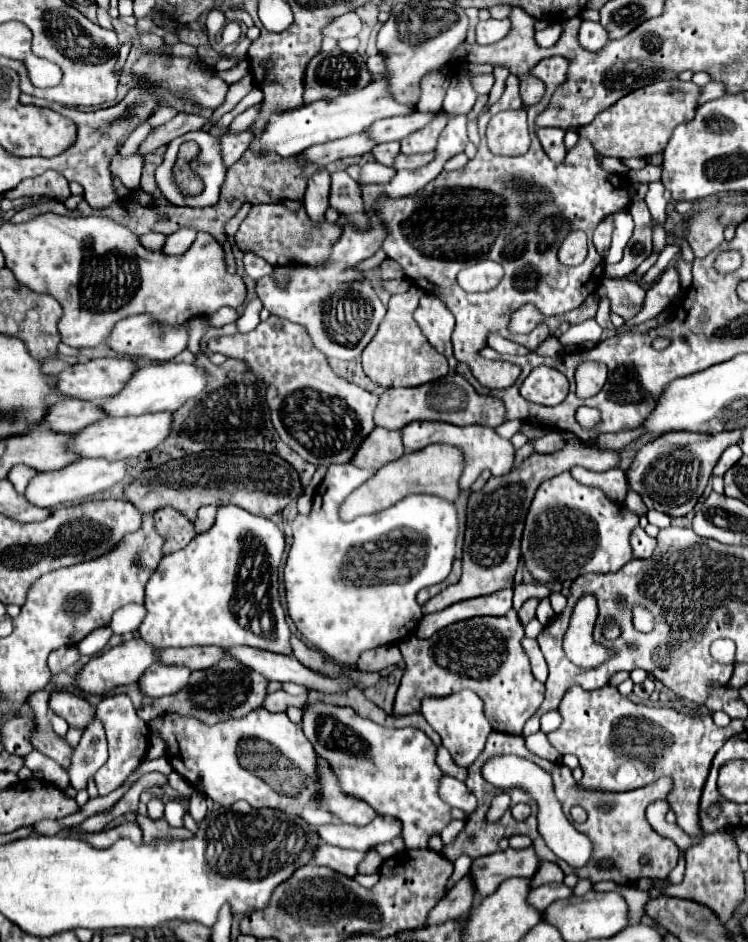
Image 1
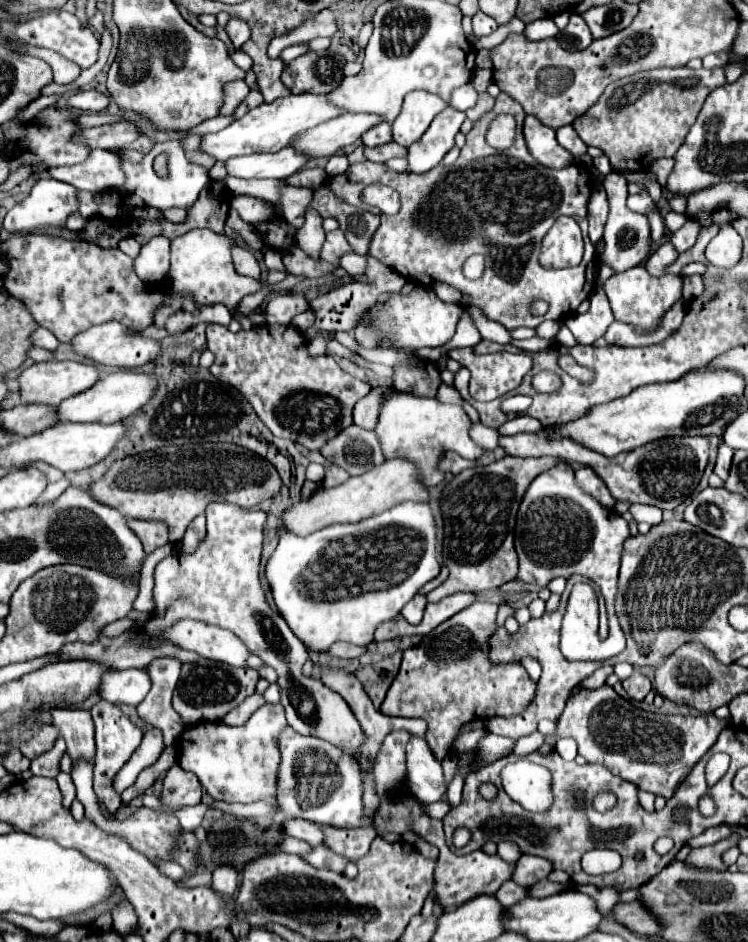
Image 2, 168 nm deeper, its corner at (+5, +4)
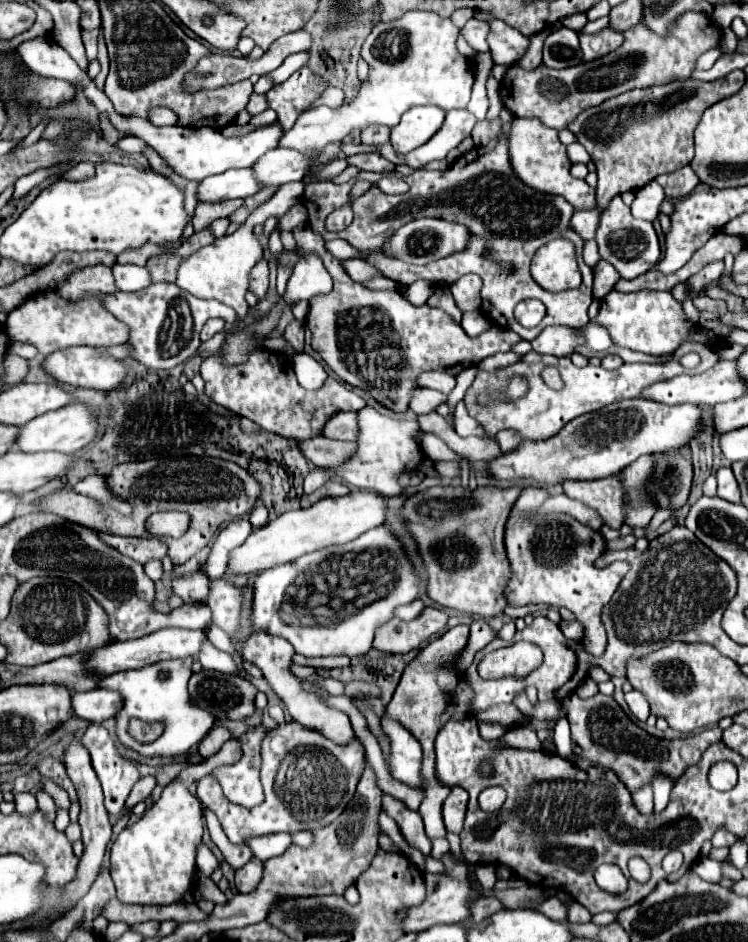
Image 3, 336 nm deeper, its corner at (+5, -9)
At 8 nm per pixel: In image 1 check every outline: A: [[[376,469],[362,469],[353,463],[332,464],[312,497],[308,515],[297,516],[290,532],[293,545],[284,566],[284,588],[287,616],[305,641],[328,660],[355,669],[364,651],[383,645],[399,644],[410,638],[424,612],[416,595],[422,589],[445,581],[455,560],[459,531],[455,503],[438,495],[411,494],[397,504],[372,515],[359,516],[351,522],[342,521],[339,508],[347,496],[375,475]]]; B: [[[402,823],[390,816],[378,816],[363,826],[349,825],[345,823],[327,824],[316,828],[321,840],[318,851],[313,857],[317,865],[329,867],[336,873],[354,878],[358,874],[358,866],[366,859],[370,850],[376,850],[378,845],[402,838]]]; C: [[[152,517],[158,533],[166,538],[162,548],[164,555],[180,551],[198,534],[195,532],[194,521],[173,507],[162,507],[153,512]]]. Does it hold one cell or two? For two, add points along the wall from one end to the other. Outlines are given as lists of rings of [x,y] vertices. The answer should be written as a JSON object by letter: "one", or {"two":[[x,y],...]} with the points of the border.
{"A":"one","B":{"two":[[321,841],[345,847],[368,852]]},"C":"one"}

